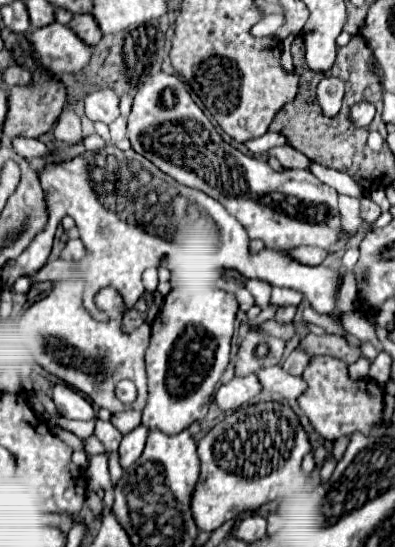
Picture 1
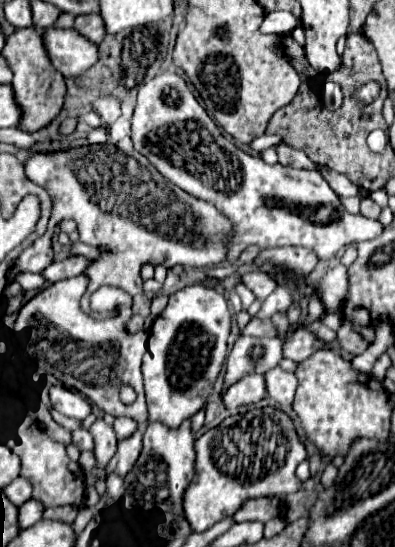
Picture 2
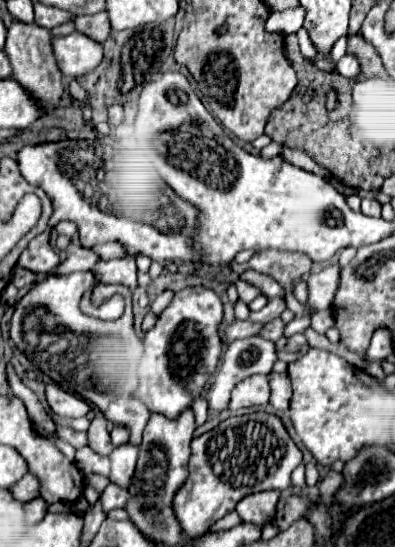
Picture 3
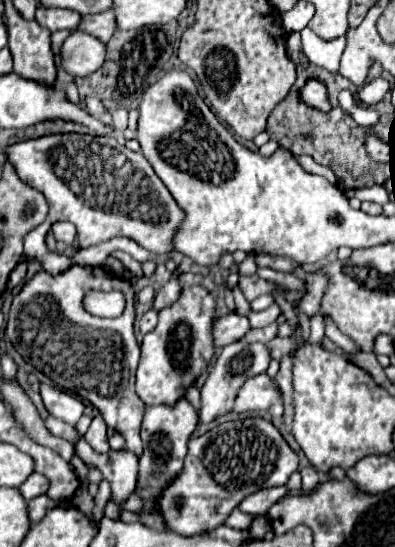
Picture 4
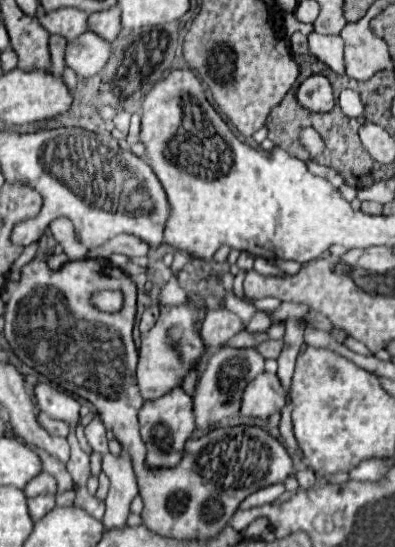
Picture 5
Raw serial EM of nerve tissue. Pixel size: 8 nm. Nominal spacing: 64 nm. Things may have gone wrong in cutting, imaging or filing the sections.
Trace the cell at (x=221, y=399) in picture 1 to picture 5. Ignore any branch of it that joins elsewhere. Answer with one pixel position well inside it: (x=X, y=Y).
(x=265, y=396)

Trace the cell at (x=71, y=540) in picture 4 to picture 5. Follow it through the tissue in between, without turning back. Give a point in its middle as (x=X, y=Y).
(x=61, y=542)

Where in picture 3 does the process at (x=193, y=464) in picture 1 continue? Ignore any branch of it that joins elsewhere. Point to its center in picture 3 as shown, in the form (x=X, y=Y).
(x=162, y=466)

